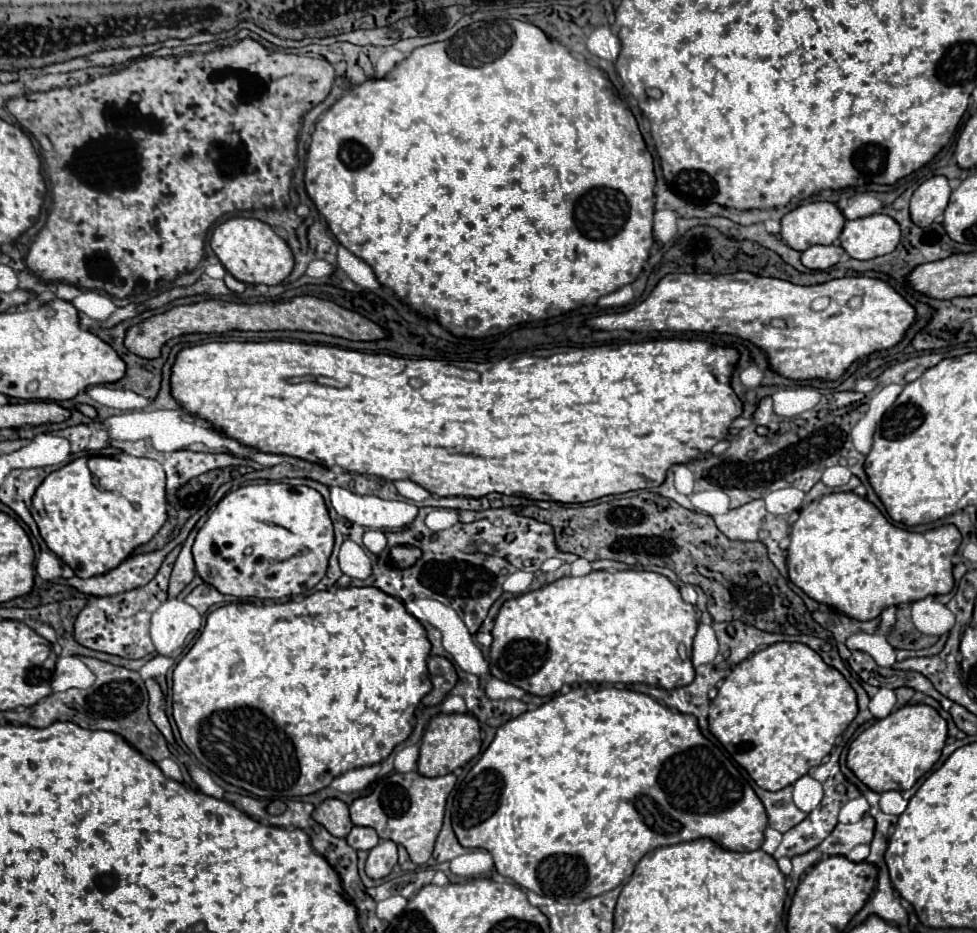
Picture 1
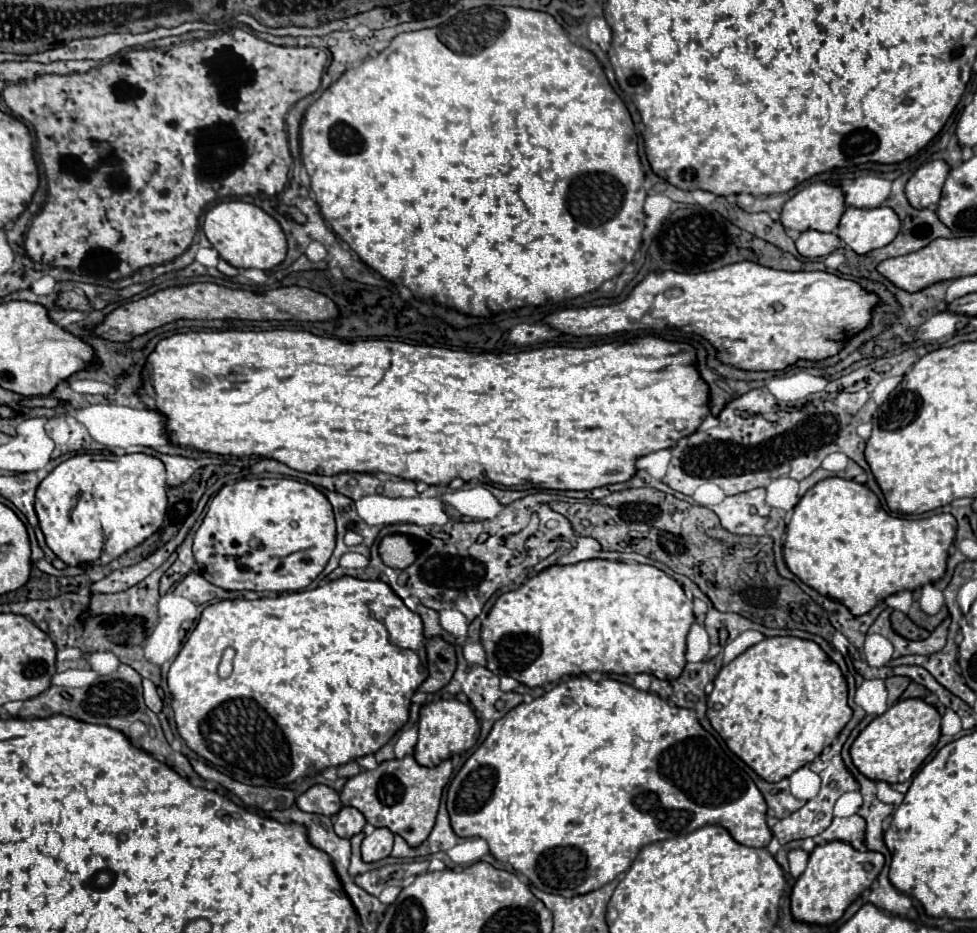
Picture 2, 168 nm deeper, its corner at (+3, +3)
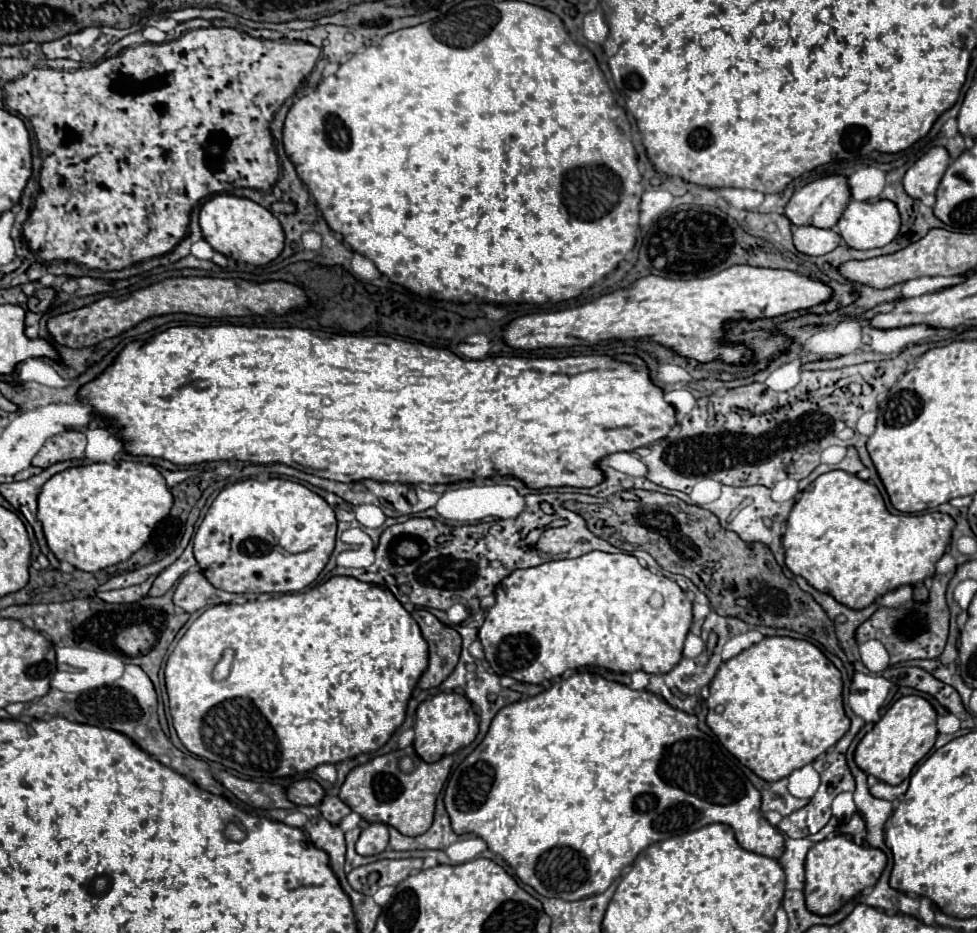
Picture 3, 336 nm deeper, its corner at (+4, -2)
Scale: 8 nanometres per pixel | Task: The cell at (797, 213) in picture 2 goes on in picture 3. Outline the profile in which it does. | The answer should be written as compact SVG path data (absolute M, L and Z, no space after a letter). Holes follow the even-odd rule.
M830 175L824 179L816 179L796 191L784 207L784 215L796 227L812 225L832 229L836 227L850 199L852 195L846 177Z

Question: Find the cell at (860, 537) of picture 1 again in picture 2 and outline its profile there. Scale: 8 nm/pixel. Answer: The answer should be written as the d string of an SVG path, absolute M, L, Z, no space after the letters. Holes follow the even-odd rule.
M829 476L797 502L787 524L783 558L801 582L839 600L859 616L895 592L937 582L945 574L947 550L955 532L957 520L951 514L919 520L897 518L881 508L879 498L865 484Z

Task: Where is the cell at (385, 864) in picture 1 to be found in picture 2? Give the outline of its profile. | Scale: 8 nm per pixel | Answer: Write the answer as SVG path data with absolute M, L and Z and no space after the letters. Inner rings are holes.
M375 828L371 834L363 838L361 852L365 862L377 862L381 858L387 858L393 848L393 832L387 828Z

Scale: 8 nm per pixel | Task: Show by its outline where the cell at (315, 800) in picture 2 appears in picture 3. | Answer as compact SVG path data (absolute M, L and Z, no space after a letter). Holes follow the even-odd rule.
M302 779L288 787L288 799L298 807L316 807L324 799L324 789L314 779Z

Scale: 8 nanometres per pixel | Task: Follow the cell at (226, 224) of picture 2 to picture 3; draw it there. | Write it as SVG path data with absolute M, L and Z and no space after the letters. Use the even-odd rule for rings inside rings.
M214 195L200 209L200 227L204 239L214 251L226 255L228 259L250 263L256 267L268 265L284 249L284 231L278 219L262 205L234 195Z

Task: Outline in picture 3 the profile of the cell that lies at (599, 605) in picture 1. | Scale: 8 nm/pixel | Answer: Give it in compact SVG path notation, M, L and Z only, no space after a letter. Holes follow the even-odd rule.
M592 551L592 553L586 553L578 559L560 559L560 561L542 563L538 567L530 567L530 569L518 569L510 577L506 577L496 587L496 605L488 611L488 615L484 619L484 625L478 631L478 639L484 647L486 661L490 663L490 669L494 673L500 675L500 677L508 675L508 677L512 677L516 681L522 681L522 683L542 683L544 679L554 679L554 677L560 677L568 669L576 671L580 667L602 667L602 669L616 671L616 673L646 671L650 675L664 675L664 673L672 671L678 665L678 661L682 659L682 645L684 645L684 639L686 639L686 631L690 631L690 625L692 625L692 603L684 597L684 591L678 587L678 583L670 581L668 577L650 573L632 555Z

